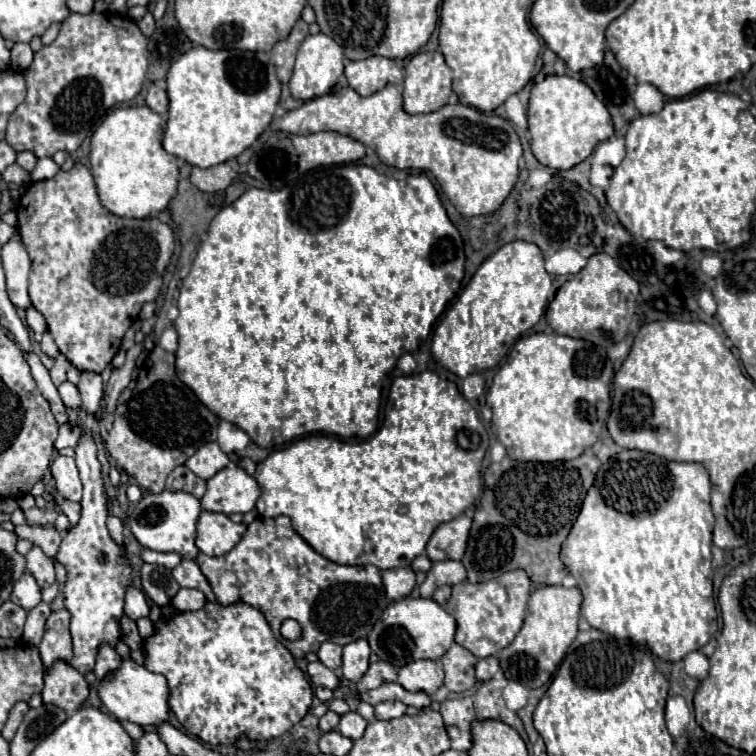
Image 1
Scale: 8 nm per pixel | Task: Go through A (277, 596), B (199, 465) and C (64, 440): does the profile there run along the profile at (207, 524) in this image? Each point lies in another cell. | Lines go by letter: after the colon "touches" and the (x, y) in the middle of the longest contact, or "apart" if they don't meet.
A: touches (227, 551)
B: apart
C: apart

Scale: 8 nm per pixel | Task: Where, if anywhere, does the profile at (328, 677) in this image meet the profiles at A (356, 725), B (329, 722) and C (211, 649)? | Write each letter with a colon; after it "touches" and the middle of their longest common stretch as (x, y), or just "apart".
A: apart
B: apart
C: touches (310, 681)

